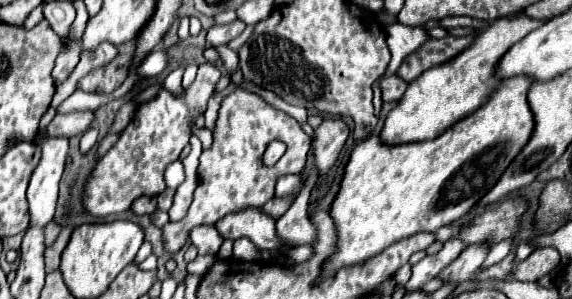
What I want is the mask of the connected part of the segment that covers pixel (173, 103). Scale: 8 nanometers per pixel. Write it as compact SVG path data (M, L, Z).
M204 62L198 68L198 76L182 98L170 94L168 90L160 90L158 96L146 104L142 104L132 122L122 132L120 140L100 158L96 170L90 176L90 182L84 190L84 206L94 216L110 216L120 214L130 208L130 202L142 194L158 196L166 190L164 170L168 164L178 160L180 152L190 140L190 120L196 112L206 110L206 102L212 96L216 82L220 80L220 70Z

